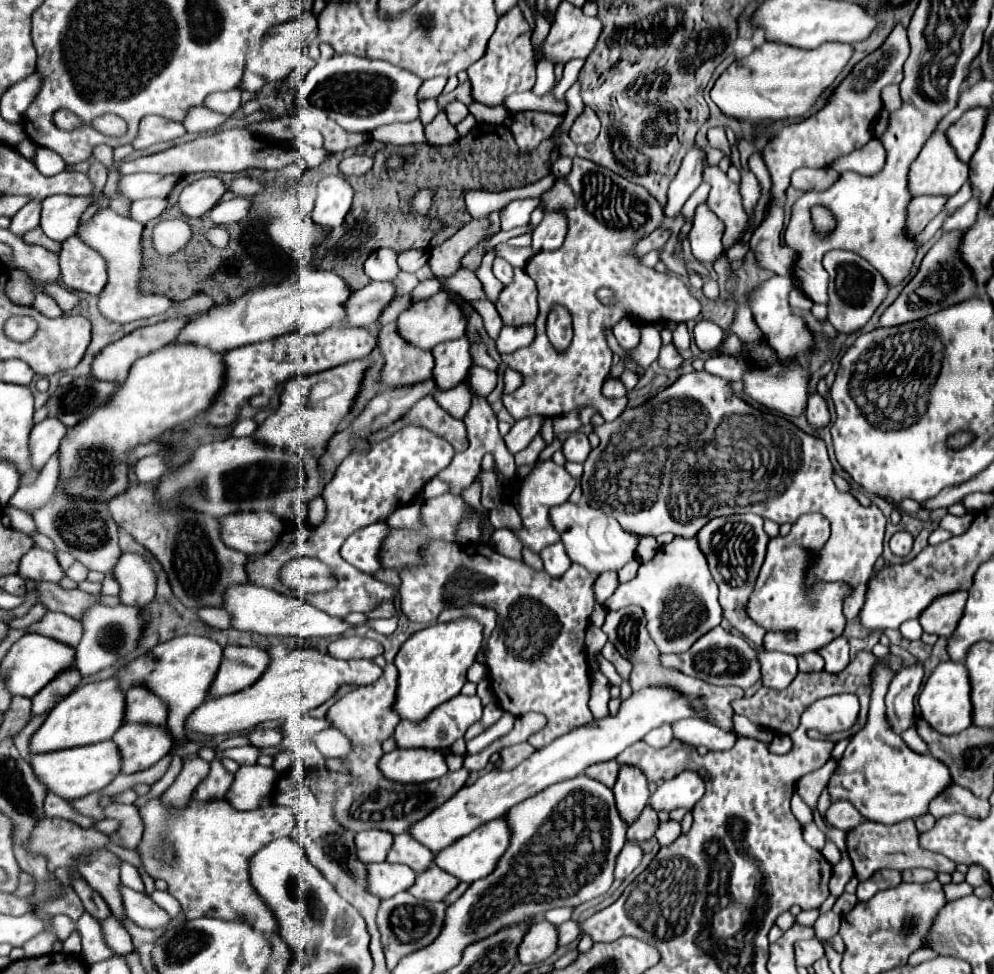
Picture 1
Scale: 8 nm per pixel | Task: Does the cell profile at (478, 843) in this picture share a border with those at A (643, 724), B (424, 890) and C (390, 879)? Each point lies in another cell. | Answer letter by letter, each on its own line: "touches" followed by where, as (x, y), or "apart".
A: touches (468, 834)
B: touches (446, 872)
C: apart

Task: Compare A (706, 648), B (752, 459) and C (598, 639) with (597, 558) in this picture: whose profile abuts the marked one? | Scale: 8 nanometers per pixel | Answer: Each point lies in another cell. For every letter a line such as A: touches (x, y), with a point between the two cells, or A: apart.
A: apart
B: touches (613, 518)
C: apart

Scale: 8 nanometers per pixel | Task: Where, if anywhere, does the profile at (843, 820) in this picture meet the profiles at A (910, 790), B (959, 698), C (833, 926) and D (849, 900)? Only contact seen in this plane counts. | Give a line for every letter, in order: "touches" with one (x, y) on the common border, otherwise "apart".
A: touches (853, 806)
B: apart
C: apart
D: apart

